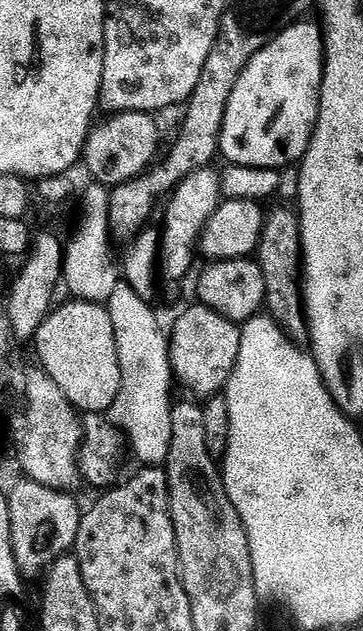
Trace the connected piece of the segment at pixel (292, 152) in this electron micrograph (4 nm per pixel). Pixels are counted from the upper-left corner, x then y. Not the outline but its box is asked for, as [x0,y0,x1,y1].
[219,19,323,171]

